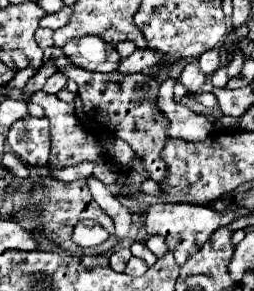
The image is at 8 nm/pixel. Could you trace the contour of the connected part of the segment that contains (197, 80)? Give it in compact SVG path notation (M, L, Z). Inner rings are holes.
M193 59L193 61L183 69L179 81L181 81L189 91L199 91L199 89L201 89L201 85L205 83L205 73L199 71L197 59Z

